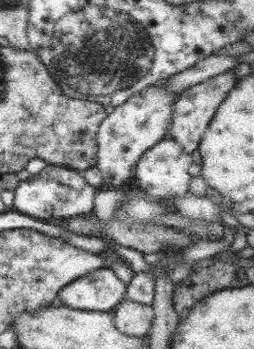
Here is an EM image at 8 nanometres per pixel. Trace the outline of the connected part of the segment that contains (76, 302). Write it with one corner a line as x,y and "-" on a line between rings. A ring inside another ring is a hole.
106,266
73,280
59,292
58,297
64,306
74,310
112,312
119,302
126,299
126,289
124,281

